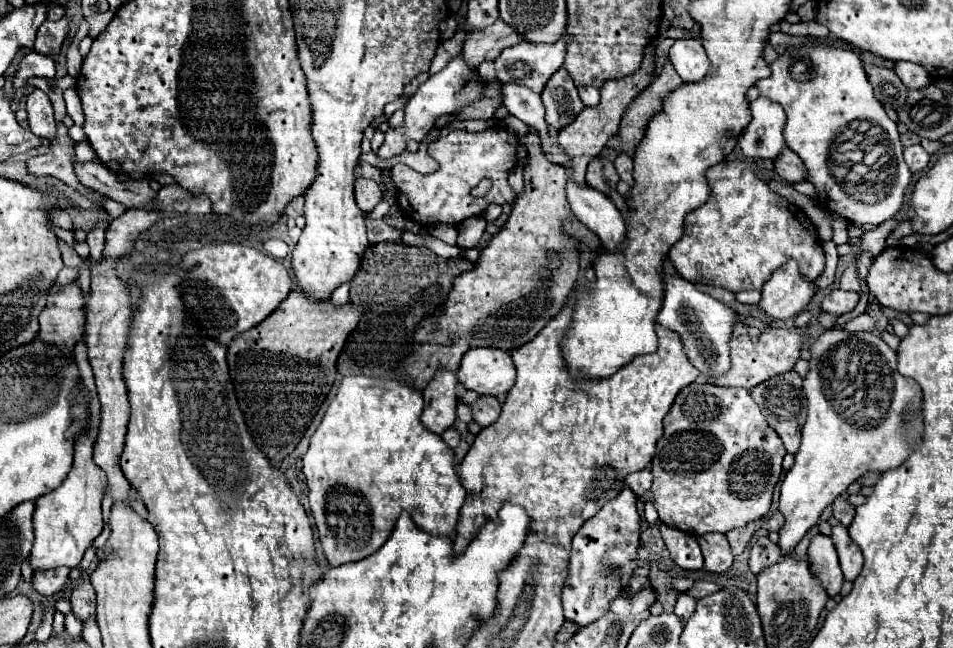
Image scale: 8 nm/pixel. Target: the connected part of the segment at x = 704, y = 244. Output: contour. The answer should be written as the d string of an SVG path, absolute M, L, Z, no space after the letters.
M721 161L707 171L707 183L711 187L711 195L707 203L693 209L685 217L685 231L679 243L671 245L669 259L679 275L687 281L701 281L707 285L723 287L733 293L761 289L765 281L789 259L797 259L801 273L815 281L825 269L825 255L821 249L821 241L815 233L815 225L809 217L799 209L793 207L787 199L779 197L777 193L769 191L767 183L755 177L755 173L743 161Z

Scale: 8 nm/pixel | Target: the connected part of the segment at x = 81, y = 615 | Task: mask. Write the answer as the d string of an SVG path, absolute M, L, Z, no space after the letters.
M83 581L81 585L77 585L73 589L71 595L71 611L75 613L77 619L81 619L81 623L89 621L91 617L95 617L95 589L89 581Z

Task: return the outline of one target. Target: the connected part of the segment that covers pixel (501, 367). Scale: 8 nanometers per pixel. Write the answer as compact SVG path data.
M493 347L471 349L461 365L457 379L471 391L481 395L507 393L515 383L515 365L507 351Z

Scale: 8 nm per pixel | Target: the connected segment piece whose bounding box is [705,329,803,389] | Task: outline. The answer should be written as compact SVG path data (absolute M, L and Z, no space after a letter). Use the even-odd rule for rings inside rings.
M767 329L761 333L759 341L753 343L749 335L733 337L731 339L731 369L725 373L725 377L705 377L707 383L715 383L719 387L745 387L753 389L755 385L767 381L773 375L791 371L795 361L799 359L803 337L799 331L787 331L787 329Z

